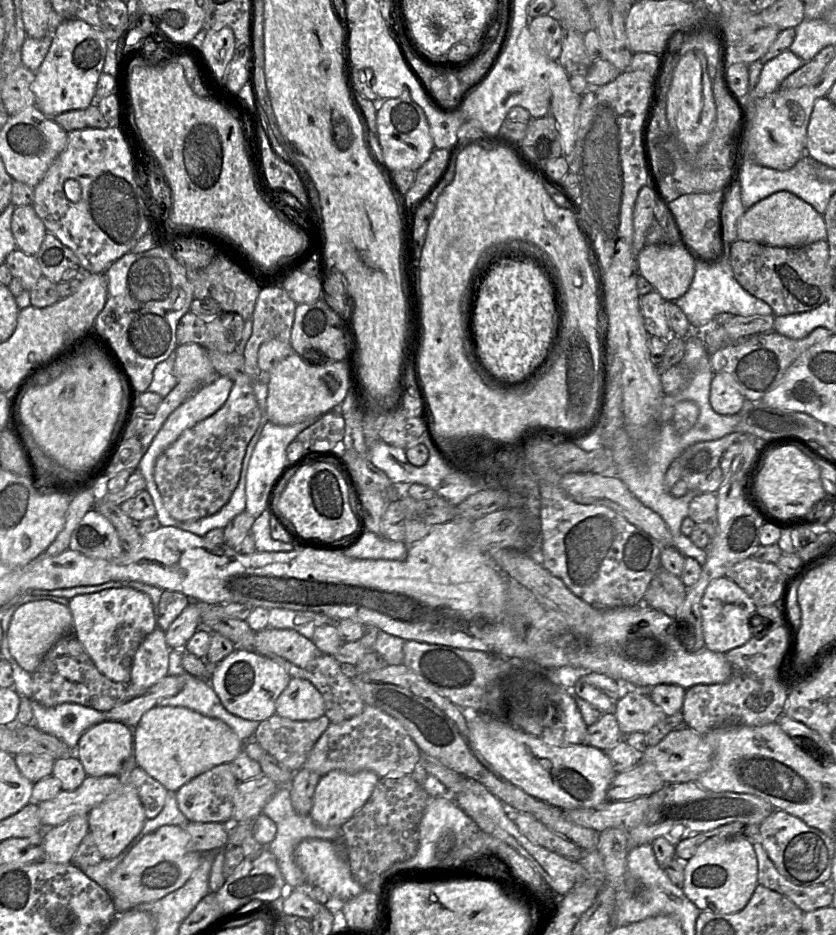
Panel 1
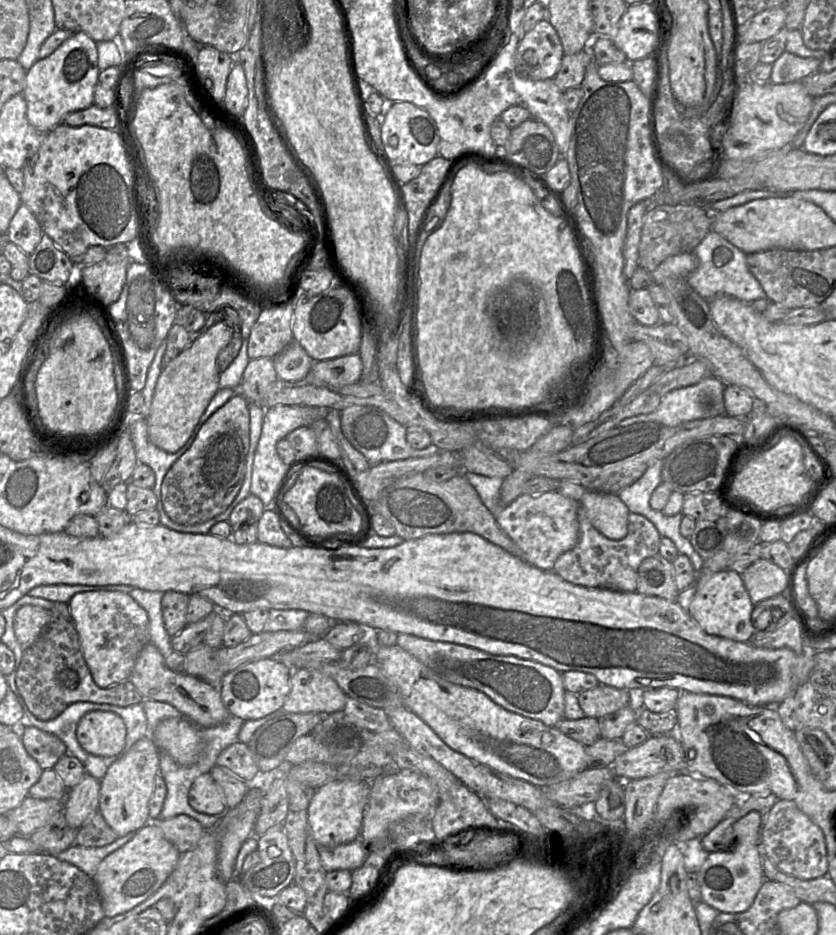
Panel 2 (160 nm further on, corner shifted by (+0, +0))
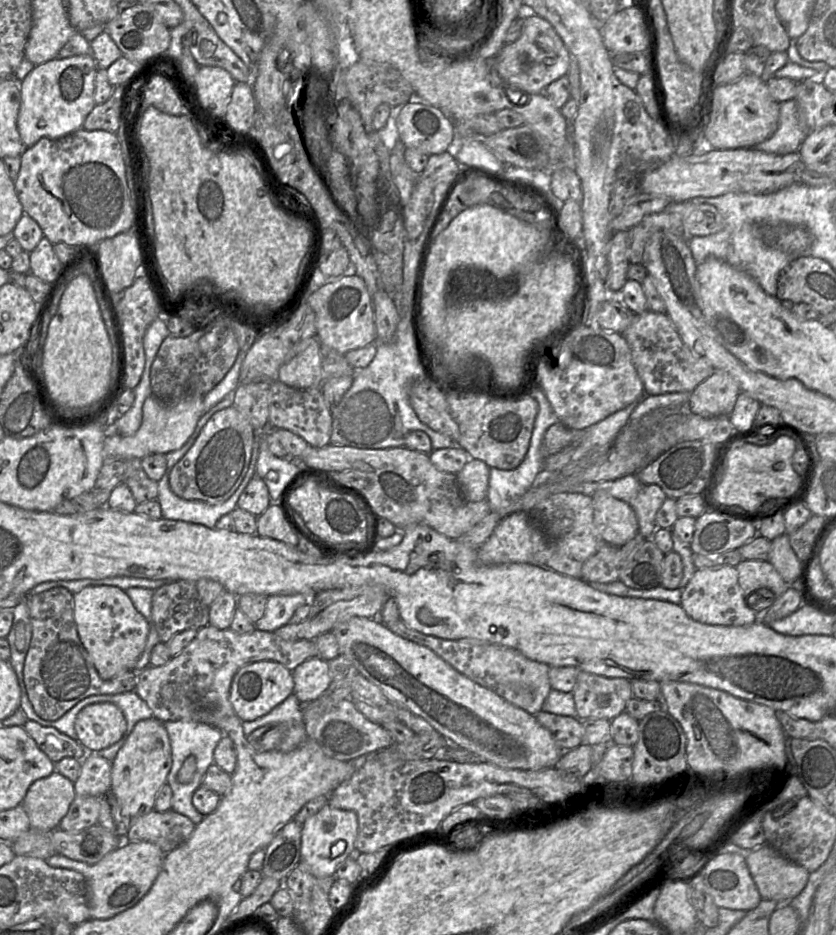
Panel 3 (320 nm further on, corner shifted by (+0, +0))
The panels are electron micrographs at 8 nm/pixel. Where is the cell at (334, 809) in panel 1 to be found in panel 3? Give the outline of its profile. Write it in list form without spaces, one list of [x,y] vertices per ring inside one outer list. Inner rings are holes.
[[[325,805],[317,814],[302,824],[301,862],[318,878],[335,877],[338,866],[355,849],[358,834],[358,817],[355,812]]]

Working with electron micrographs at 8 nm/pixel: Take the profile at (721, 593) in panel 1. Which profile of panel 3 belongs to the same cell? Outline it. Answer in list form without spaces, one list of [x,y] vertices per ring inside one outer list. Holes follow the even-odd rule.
[[[729,565],[696,569],[682,590],[680,605],[691,619],[703,624],[736,627],[758,621],[758,613],[745,602],[736,568]]]

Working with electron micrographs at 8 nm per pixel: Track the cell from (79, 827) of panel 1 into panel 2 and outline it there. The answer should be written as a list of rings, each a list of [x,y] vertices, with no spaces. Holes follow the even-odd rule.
[[[85,773],[75,787],[68,789],[63,813],[70,827],[80,829],[98,809],[100,788],[100,780]]]

